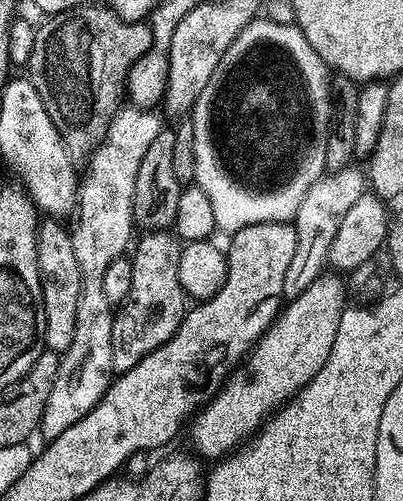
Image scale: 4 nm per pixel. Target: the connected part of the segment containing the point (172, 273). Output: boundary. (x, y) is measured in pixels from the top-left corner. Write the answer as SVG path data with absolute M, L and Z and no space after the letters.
M167 229L148 230L138 239L139 236L134 240L129 255L133 265L129 293L118 304L113 321L113 369L116 373L133 369L141 357L165 345L165 341L177 333L189 307L188 296L178 277L180 240Z

